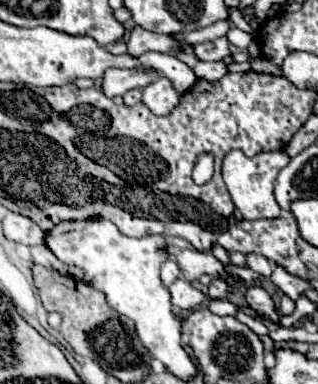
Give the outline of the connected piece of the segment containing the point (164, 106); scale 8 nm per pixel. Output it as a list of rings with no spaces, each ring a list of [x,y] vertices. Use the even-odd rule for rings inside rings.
[[[156,78],[148,86],[142,88],[142,102],[154,112],[154,114],[168,114],[174,106],[178,106],[178,94],[172,86],[170,80],[166,78]]]

